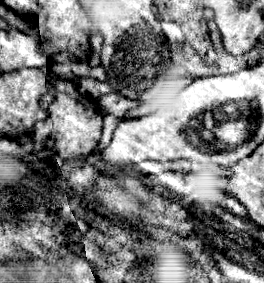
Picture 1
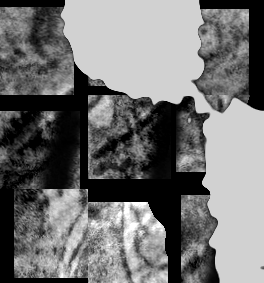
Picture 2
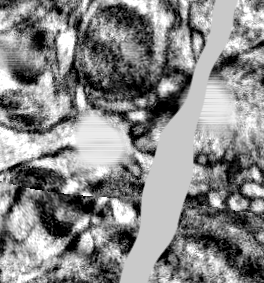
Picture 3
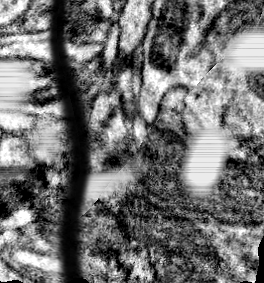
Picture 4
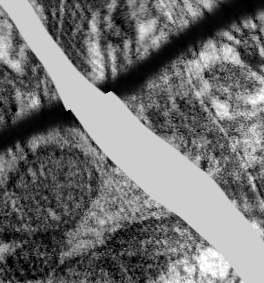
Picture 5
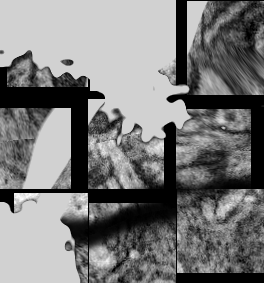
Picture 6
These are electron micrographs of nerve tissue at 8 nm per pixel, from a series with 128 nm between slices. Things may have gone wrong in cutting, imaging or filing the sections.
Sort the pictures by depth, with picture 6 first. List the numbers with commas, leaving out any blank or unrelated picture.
6, 3, 1, 4, 5, 2

